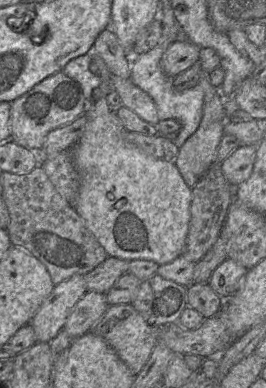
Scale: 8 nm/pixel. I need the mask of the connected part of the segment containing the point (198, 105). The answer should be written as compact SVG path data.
M163 25L162 36L159 43L151 50L140 55L130 55L130 80L141 90L150 95L157 107L160 120L175 119L180 122L181 129L174 143L181 148L187 139L198 129L203 116L204 90L200 84L190 89L178 91L173 86L173 78L167 76L161 67L161 58L167 48L176 41L176 37L167 25Z

